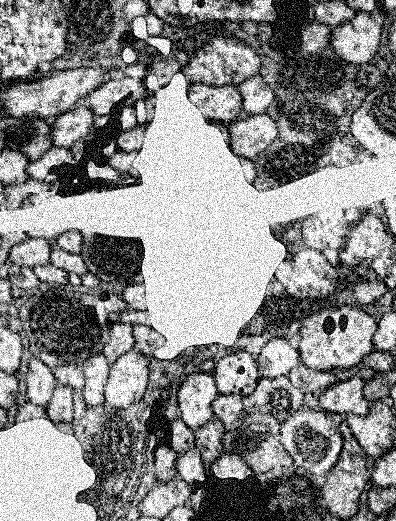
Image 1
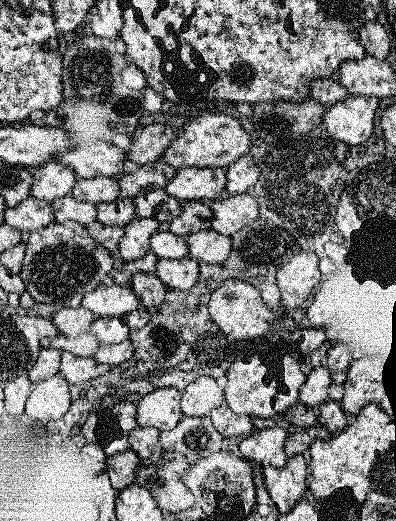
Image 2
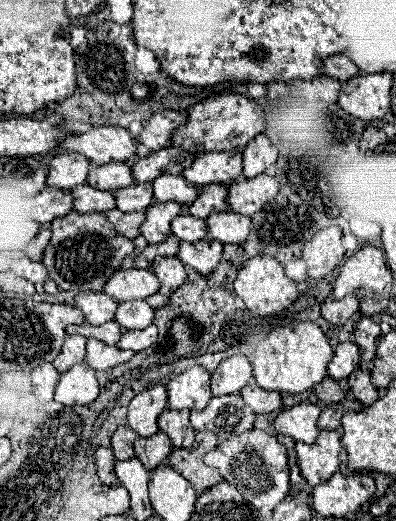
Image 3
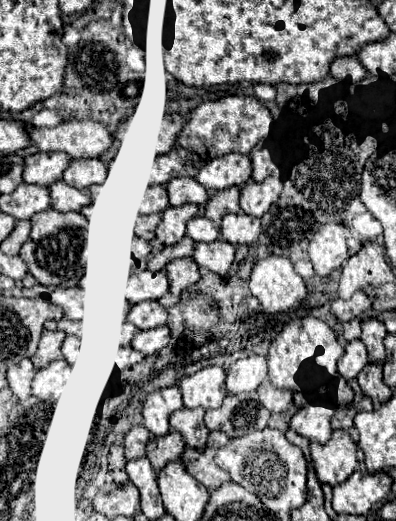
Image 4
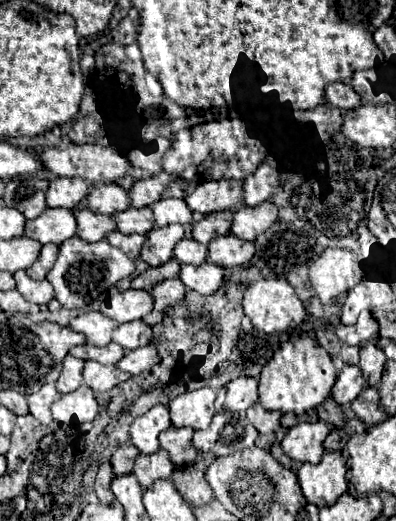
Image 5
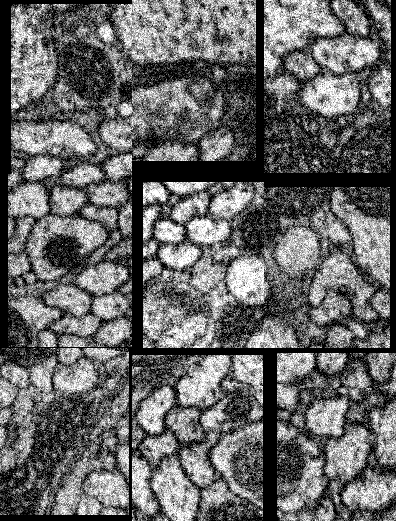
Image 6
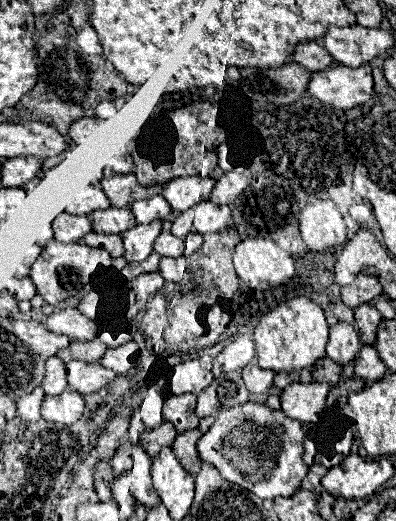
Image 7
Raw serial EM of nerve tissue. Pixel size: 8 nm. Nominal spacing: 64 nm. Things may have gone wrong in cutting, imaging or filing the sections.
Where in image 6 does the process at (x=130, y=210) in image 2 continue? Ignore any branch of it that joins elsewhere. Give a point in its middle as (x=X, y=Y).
(x=107, y=194)

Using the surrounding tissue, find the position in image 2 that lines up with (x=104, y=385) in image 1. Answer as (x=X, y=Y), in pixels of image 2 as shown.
(x=28, y=403)

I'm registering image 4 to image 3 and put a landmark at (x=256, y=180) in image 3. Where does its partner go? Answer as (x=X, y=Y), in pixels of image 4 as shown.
(x=268, y=182)

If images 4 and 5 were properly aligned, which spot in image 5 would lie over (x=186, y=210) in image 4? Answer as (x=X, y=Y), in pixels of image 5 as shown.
(x=177, y=232)

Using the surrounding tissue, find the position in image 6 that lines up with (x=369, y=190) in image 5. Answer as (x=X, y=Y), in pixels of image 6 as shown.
(x=335, y=158)

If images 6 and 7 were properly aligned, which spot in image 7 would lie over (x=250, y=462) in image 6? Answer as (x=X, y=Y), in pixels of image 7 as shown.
(x=241, y=447)

